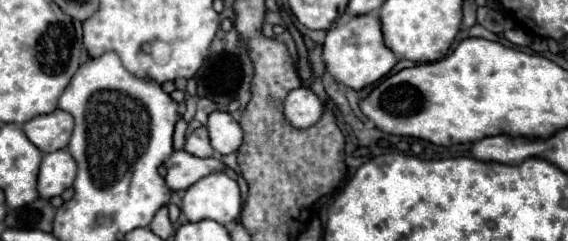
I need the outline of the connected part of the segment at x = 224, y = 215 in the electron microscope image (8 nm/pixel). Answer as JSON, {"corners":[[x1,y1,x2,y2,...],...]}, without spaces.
{"corners":[[224,171,210,173,186,189,182,199,182,215,186,221,214,219,222,225,240,217,242,195,238,183]]}

